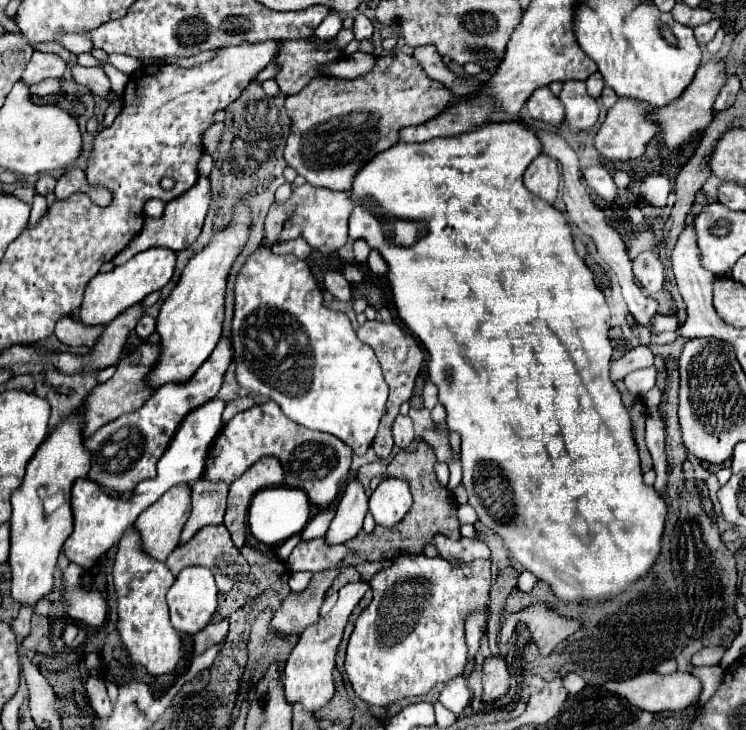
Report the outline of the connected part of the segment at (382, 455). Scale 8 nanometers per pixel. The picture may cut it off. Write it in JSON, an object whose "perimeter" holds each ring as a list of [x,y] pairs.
{"perimeter":[[[367,321],[365,325],[361,325],[361,327],[357,329],[357,337],[359,337],[363,343],[367,343],[367,345],[375,351],[375,355],[377,355],[377,359],[379,359],[379,363],[381,363],[381,369],[383,369],[383,377],[385,377],[385,381],[387,381],[387,385],[389,385],[387,411],[385,411],[385,415],[383,415],[383,419],[381,419],[379,431],[377,431],[377,435],[375,435],[375,439],[373,439],[373,445],[371,445],[379,459],[389,459],[389,457],[391,457],[391,451],[393,451],[393,435],[391,435],[393,421],[395,421],[395,417],[399,415],[401,403],[409,401],[409,397],[411,397],[411,393],[413,393],[413,385],[415,385],[415,379],[417,379],[417,375],[419,375],[419,371],[421,371],[421,367],[423,367],[425,355],[423,355],[421,345],[417,343],[417,339],[415,339],[413,335],[409,335],[409,333],[407,333],[401,325],[397,325],[397,323]]]}

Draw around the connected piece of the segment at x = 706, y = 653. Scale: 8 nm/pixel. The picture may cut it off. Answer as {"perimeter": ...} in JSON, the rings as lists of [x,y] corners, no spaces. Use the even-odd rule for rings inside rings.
{"perimeter":[[[705,647],[692,657],[692,664],[698,666],[718,665],[725,654],[725,647]]]}

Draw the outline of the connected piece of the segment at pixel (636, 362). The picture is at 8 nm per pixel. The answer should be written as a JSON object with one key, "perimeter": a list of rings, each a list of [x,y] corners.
{"perimeter":[[[639,345],[633,347],[631,351],[627,351],[621,359],[611,363],[611,379],[623,379],[627,373],[635,371],[635,369],[645,369],[645,367],[653,367],[654,355],[649,351],[647,345]]]}

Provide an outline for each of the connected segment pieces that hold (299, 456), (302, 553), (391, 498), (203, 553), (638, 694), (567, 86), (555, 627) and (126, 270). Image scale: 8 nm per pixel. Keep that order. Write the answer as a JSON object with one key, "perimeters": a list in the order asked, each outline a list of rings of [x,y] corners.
{"perimeters":[[[[267,401],[263,405],[255,405],[237,413],[231,421],[223,425],[223,429],[217,433],[209,447],[203,479],[211,483],[231,485],[247,467],[255,463],[255,453],[261,453],[261,457],[279,457],[285,471],[285,483],[289,487],[303,489],[311,505],[319,509],[327,509],[335,503],[341,487],[347,483],[351,473],[353,451],[341,439],[297,425],[283,415],[277,403]]],[[[313,539],[307,543],[303,541],[293,549],[289,559],[285,561],[285,567],[289,569],[289,573],[299,573],[299,571],[317,573],[317,571],[337,565],[341,561],[341,557],[345,557],[347,553],[349,553],[347,547],[343,547],[343,545],[327,547],[323,543],[323,539]]],[[[387,477],[369,497],[369,511],[377,525],[391,527],[399,523],[411,507],[409,485],[403,479]]],[[[207,525],[203,527],[191,541],[187,541],[185,545],[177,547],[169,557],[167,557],[167,567],[171,567],[171,573],[177,575],[179,569],[185,569],[189,565],[201,565],[201,567],[213,567],[215,569],[215,581],[219,591],[227,593],[231,591],[247,573],[249,573],[249,565],[245,561],[245,557],[241,555],[241,551],[233,545],[229,531],[225,529],[225,525]]],[[[649,671],[649,673],[641,673],[641,675],[635,675],[631,679],[625,679],[625,681],[607,681],[603,687],[629,699],[631,705],[635,705],[643,711],[651,711],[651,713],[685,711],[689,707],[697,707],[701,691],[703,691],[701,681],[687,671],[675,671],[671,675],[659,675],[659,673]]],[[[581,81],[563,83],[559,101],[565,107],[565,123],[573,133],[587,131],[597,123],[599,107],[597,107],[597,101],[587,95],[585,83]]],[[[531,605],[511,615],[509,619],[527,625],[531,633],[531,641],[539,647],[541,657],[547,657],[555,649],[555,645],[559,645],[563,639],[573,635],[579,627],[579,621],[561,617],[549,611],[545,605]]],[[[159,247],[159,249],[147,249],[131,257],[125,265],[119,265],[107,273],[97,273],[85,289],[85,297],[81,303],[81,321],[85,325],[99,325],[113,321],[119,313],[123,313],[127,307],[139,303],[145,295],[159,291],[167,285],[175,269],[175,253],[171,249]]]]}

